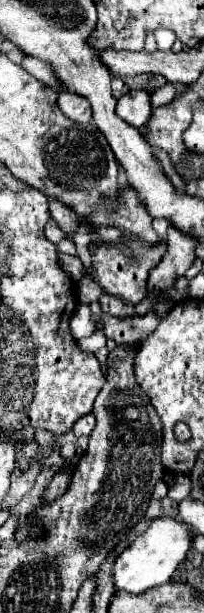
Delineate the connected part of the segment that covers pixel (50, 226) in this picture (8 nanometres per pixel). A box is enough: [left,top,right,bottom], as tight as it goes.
[44,218,66,244]

